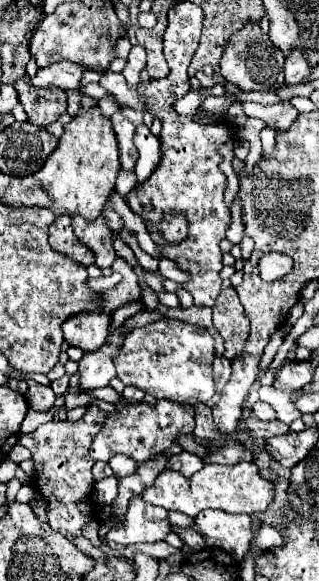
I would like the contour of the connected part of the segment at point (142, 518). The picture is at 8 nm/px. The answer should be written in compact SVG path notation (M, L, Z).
M133 497L129 501L125 521L109 529L109 533L105 535L105 541L121 543L121 545L155 543L155 541L163 541L169 531L171 531L171 525L167 521L165 509L147 505L141 497Z

